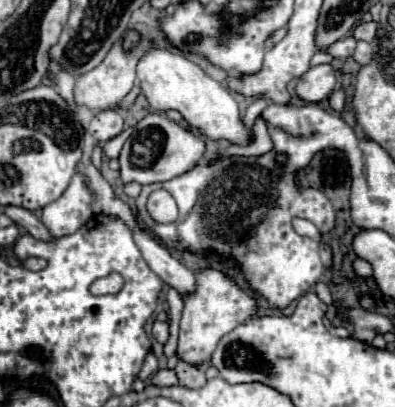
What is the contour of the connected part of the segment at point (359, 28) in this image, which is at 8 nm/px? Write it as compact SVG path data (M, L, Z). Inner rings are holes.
M374 21L372 23L358 23L354 27L352 35L354 35L354 39L362 39L362 41L368 41L370 43L376 37L376 29L378 29L378 25Z

